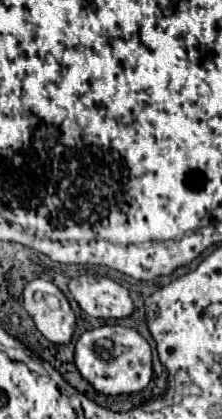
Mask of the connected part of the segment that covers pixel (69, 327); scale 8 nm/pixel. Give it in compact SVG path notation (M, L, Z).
M43 278L31 280L23 290L23 306L37 330L53 344L69 344L75 332L75 312L65 294Z

